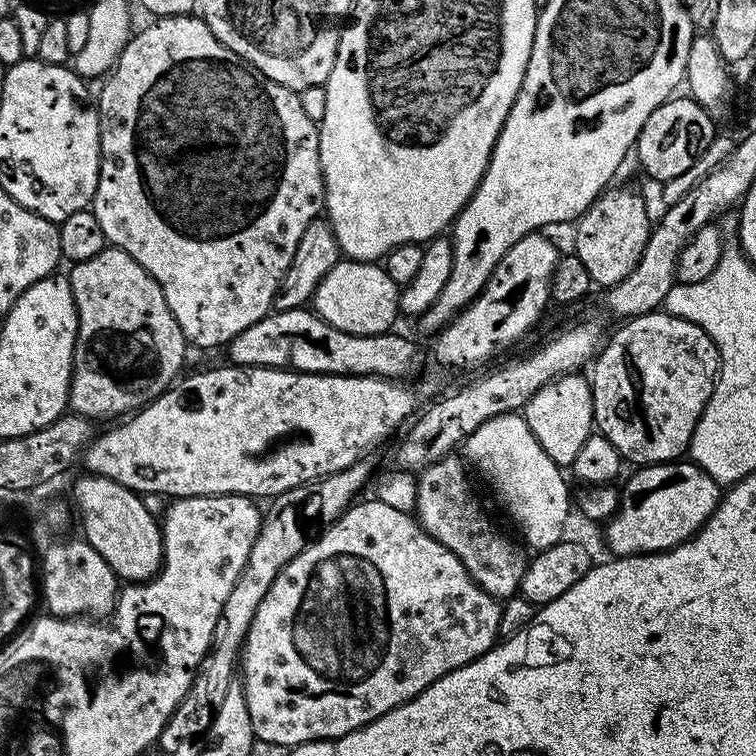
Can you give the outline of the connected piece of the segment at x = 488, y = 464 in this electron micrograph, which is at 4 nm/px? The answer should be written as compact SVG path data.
M507 412L482 422L482 426L464 441L462 452L467 463L488 479L497 498L508 507L529 549L549 548L565 539L564 523L568 520L568 511L573 511L573 497L568 497L568 484L560 473L563 472L561 465L555 464L550 454L542 450L523 415Z

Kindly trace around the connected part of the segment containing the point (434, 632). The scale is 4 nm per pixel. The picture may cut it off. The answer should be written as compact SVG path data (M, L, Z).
M375 498L363 500L353 503L339 520L327 525L323 529L324 533L313 544L309 543L277 574L270 590L266 590L266 598L262 598L258 606L258 614L254 614L254 622L248 637L244 639L242 683L246 706L250 706L250 722L255 739L281 743L288 748L309 744L311 740L337 740L410 702L435 680L474 662L479 656L485 656L497 643L500 636L501 601L477 586L466 566L462 566L459 558L446 546L442 546L442 542L435 540L415 515L394 510L394 506L386 506L386 502Z

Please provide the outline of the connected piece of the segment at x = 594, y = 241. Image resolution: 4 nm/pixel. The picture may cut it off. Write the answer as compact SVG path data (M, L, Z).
M609 186L592 201L584 215L580 217L576 228L576 248L574 254L582 260L586 270L589 271L589 278L593 285L604 284L603 286L611 286L622 282L622 278L626 278L626 274L630 274L630 270L634 270L634 266L640 260L640 256L644 253L644 249L648 247L648 233L650 231L650 220L648 224L648 208L644 205L644 200L636 192L631 192L628 188L616 188L617 186Z

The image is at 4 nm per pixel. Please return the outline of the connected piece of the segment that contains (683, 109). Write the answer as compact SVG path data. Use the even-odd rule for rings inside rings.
M677 95L670 98L650 118L646 118L646 126L642 126L640 136L634 145L634 156L640 159L644 172L652 180L667 182L678 178L678 174L686 174L694 162L710 146L710 142L716 139L718 129L714 121L713 113L703 108L698 101L687 95Z

